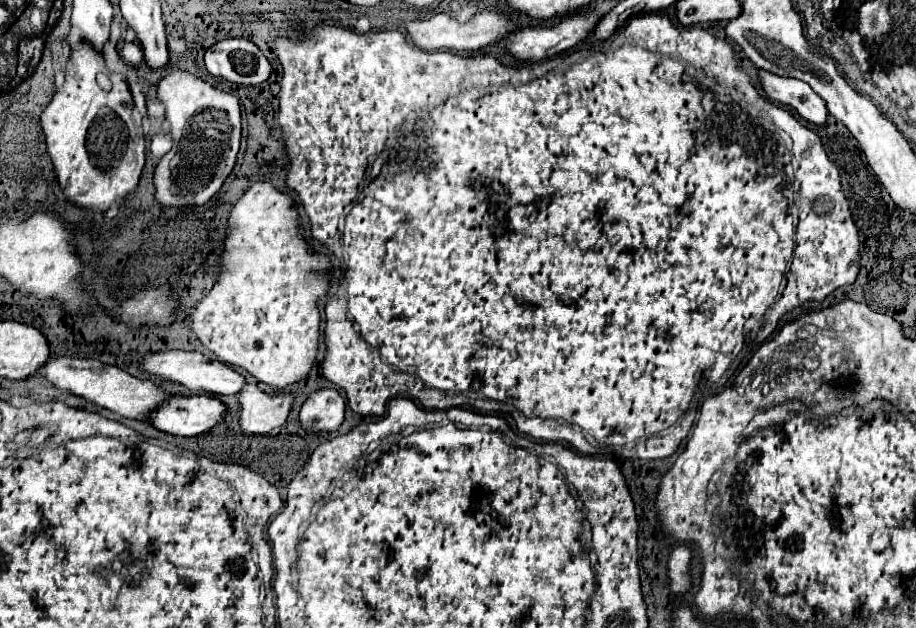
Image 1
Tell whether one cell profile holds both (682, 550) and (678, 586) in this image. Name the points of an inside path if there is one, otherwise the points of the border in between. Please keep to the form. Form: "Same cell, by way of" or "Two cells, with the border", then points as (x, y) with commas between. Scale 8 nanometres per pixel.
Same cell, by way of (676, 568)

